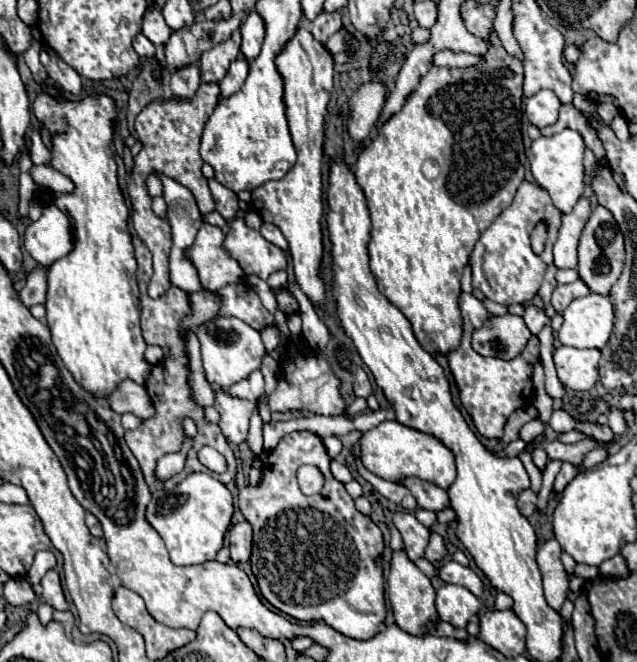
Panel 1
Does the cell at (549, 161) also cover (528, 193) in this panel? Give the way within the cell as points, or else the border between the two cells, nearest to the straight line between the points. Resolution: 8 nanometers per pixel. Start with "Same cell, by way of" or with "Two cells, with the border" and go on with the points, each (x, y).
Two cells, with the border (537, 183), (539, 186), (545, 188), (547, 192), (549, 192), (553, 204), (564, 215)

